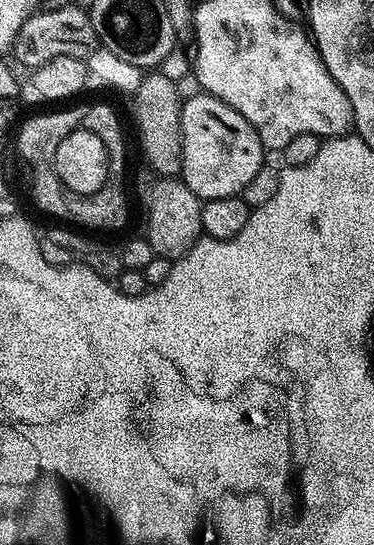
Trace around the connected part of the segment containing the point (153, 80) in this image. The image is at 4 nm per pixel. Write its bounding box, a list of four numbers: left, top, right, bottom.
[133,72,183,178]

